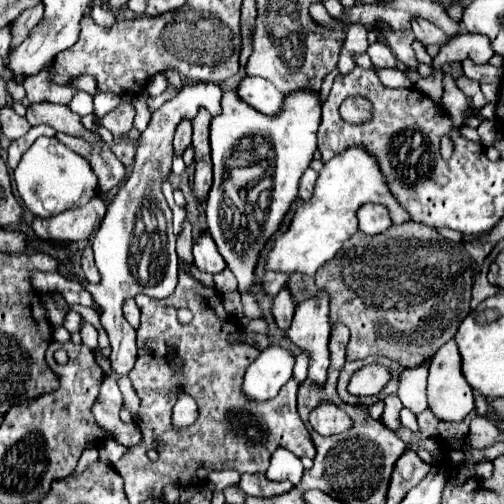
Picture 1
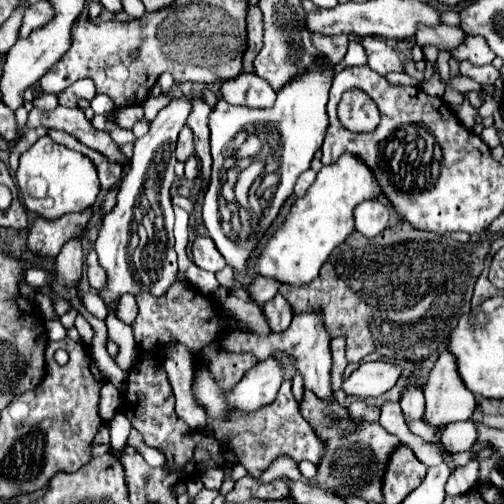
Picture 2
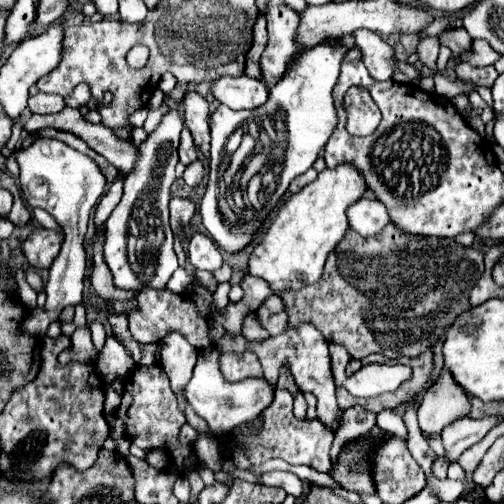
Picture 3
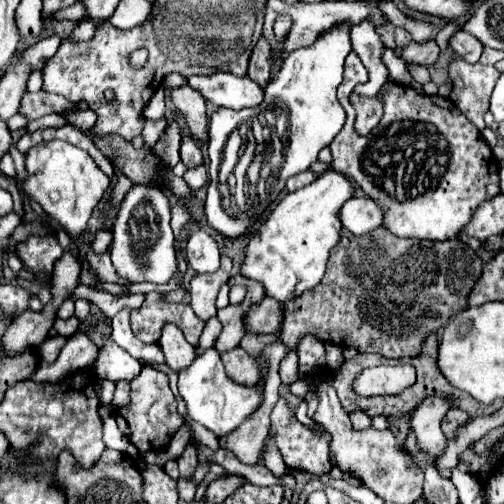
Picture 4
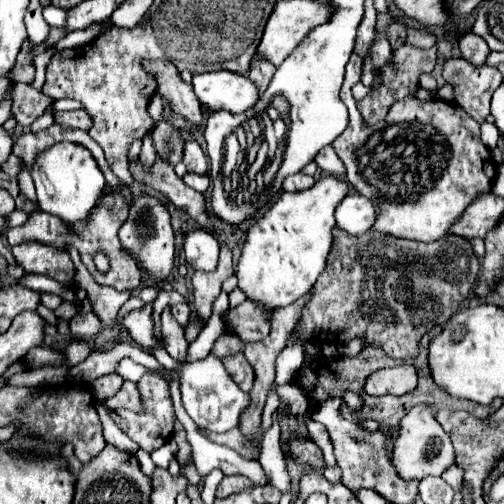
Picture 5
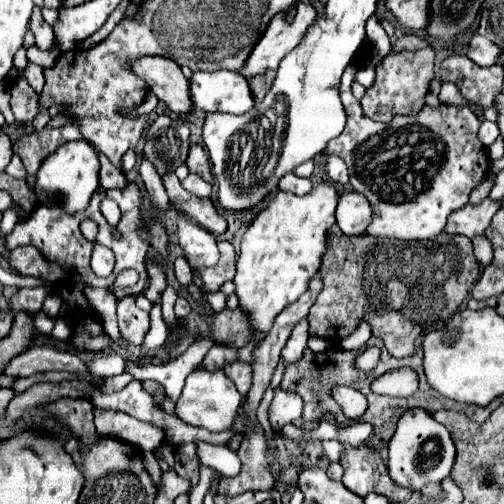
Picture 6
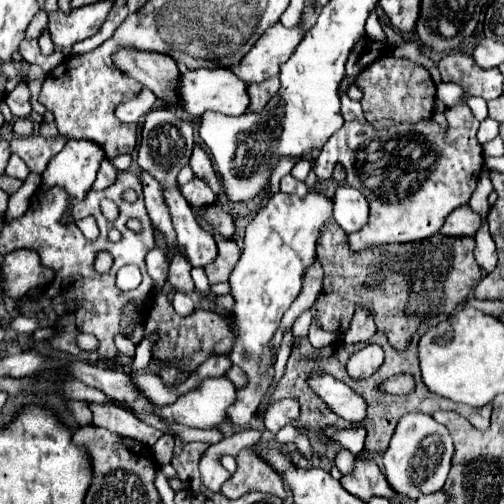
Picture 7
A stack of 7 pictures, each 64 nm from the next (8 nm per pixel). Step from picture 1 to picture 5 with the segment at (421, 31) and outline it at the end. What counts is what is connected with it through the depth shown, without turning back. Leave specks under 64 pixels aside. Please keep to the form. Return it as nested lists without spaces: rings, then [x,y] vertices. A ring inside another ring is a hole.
[[[464,34],[458,42],[460,46],[460,52],[462,52],[462,58],[466,58],[470,64],[474,66],[482,66],[488,58],[488,54],[492,52],[486,44],[484,38],[476,36],[476,34]]]

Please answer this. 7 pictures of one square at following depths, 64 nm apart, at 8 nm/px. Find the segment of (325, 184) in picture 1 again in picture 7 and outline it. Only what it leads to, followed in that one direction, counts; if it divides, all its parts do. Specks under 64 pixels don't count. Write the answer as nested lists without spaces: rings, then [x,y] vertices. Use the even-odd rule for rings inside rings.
[[[278,192],[270,202],[258,210],[244,234],[242,256],[228,278],[234,308],[230,312],[230,326],[236,334],[236,344],[228,352],[234,366],[246,372],[246,386],[238,388],[236,402],[228,408],[228,418],[236,426],[246,426],[260,406],[270,382],[274,380],[274,350],[272,338],[280,328],[280,320],[302,288],[302,274],[316,258],[316,240],[322,224],[332,216],[332,200],[324,194],[310,192],[302,200]]]

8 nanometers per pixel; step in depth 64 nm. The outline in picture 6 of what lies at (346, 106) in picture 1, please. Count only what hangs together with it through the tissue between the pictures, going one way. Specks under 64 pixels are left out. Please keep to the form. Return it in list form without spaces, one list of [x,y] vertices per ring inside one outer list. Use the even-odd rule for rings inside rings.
[[[422,48],[416,52],[400,52],[400,54],[388,54],[380,60],[376,66],[376,80],[366,90],[362,102],[364,114],[370,120],[376,122],[390,122],[396,114],[410,116],[418,114],[426,104],[426,94],[430,90],[430,82],[434,80],[434,50]]]

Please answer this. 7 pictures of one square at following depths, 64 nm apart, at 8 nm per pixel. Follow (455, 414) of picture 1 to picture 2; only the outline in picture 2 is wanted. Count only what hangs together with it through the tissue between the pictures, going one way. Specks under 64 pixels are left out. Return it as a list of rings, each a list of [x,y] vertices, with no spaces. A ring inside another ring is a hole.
[[[444,350],[438,360],[436,360],[436,366],[434,370],[430,372],[430,378],[428,378],[428,384],[424,388],[424,400],[426,400],[426,408],[424,408],[424,416],[422,420],[430,426],[430,428],[442,428],[450,422],[456,422],[456,420],[468,420],[472,418],[472,412],[476,408],[476,400],[474,400],[474,394],[468,392],[468,388],[464,388],[464,382],[460,380],[458,372],[456,372],[456,360],[454,356]]]

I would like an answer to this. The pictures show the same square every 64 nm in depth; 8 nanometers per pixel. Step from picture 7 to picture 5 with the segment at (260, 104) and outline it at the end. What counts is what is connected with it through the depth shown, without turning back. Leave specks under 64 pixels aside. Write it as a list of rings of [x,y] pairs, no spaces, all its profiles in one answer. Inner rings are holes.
[[[252,64],[250,66],[250,72],[248,72],[248,78],[256,84],[258,88],[258,94],[264,94],[272,76],[274,76],[276,68],[272,64]]]

